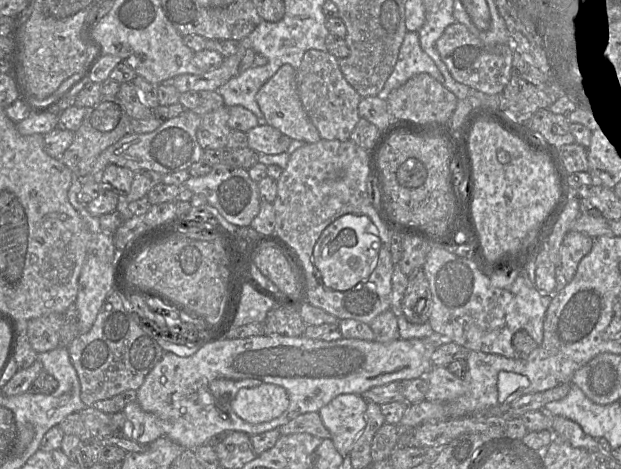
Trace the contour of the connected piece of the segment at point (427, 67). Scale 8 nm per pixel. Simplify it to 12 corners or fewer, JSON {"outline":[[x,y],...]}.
{"outline":[[408,31],[383,89],[385,97],[415,75],[427,73],[444,84],[435,62]]}

